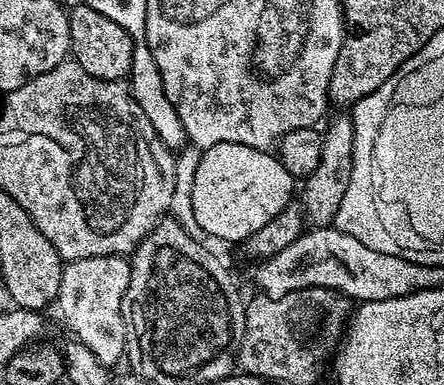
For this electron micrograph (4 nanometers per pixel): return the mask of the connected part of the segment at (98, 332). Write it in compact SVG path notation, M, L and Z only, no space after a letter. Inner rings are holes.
M106 256L102 266L71 266L67 263L62 270L60 290L56 301L62 307L62 316L70 327L75 341L83 344L101 364L113 366L128 348L128 326L122 320L122 299L128 286L130 266L114 266L112 256Z

